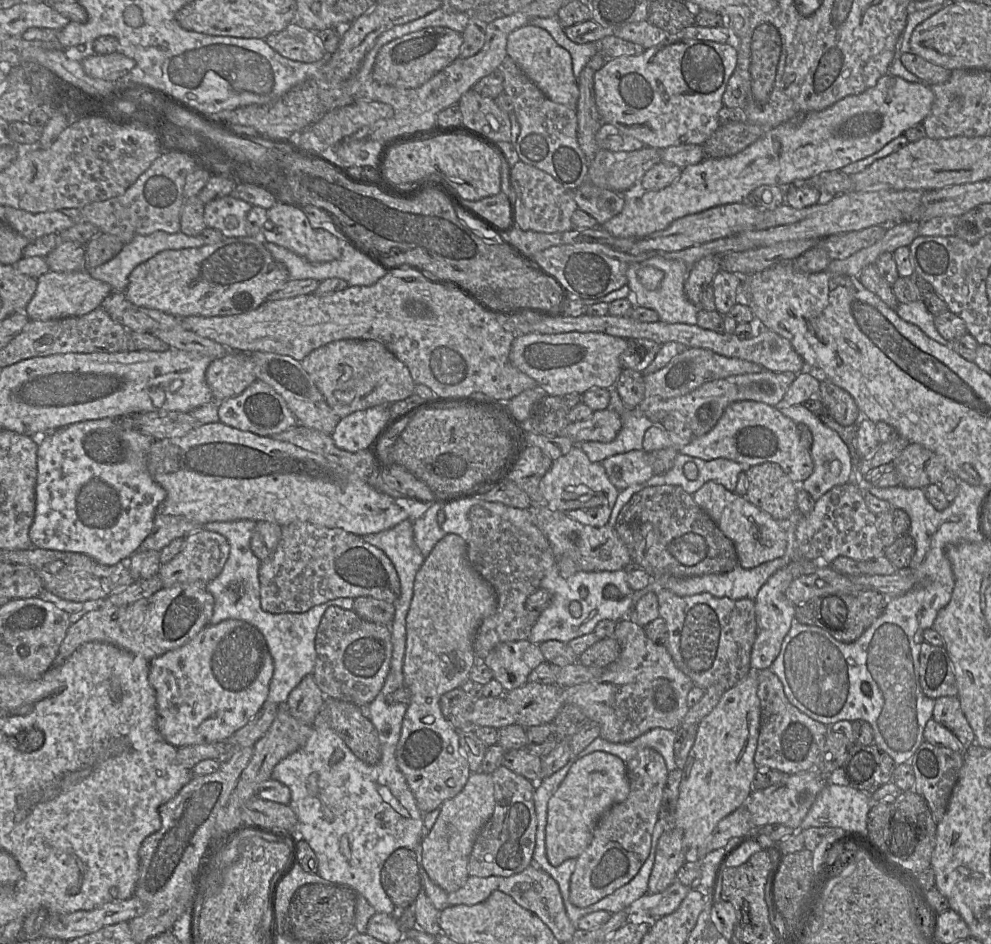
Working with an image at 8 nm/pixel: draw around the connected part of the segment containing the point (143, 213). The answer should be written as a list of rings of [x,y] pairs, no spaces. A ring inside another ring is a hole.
[[[163,151],[122,195],[93,202],[81,208],[67,208],[60,211],[74,223],[88,221],[99,229],[99,233],[116,236],[124,244],[136,236],[149,235],[156,231],[174,234],[181,231],[180,214],[184,203],[185,180],[195,168],[194,162],[186,154]]]

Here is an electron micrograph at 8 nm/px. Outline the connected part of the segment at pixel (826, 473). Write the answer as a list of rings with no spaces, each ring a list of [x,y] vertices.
[[[781,400],[775,407],[797,425],[806,425],[811,431],[813,437],[811,456],[814,471],[810,477],[802,482],[801,487],[806,490],[814,500],[817,501],[833,487],[846,484],[854,479],[855,466],[849,449],[834,430],[827,427],[817,415],[806,409],[804,405],[789,406],[785,401]]]

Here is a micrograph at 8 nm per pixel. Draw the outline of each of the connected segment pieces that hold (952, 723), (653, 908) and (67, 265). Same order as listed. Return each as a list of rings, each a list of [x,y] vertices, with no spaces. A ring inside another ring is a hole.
[[[957,696],[936,699],[932,719],[948,728],[961,742],[964,751],[975,743],[975,734]]]
[[[674,881],[660,894],[645,894],[634,901],[630,908],[636,916],[656,920],[674,912],[686,897],[689,887]]]
[[[60,242],[45,258],[49,270],[72,272],[85,269],[86,245],[76,242]]]

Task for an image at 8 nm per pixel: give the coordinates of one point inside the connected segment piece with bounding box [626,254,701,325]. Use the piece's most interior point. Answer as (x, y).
(669, 300)

